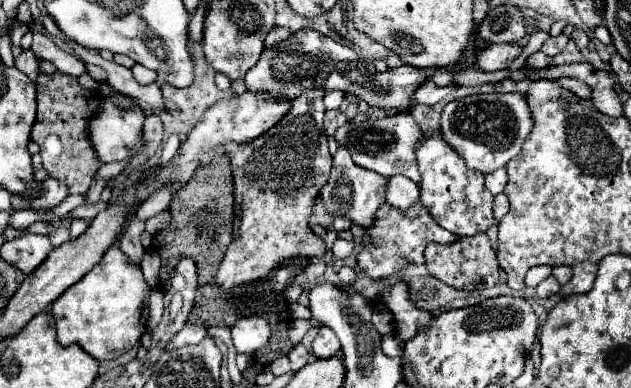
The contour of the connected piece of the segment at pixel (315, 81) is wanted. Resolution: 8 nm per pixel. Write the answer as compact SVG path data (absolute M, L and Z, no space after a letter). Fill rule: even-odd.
M302 29L292 33L286 41L278 43L276 47L264 49L258 63L244 75L244 85L248 91L254 93L268 93L272 97L286 97L296 99L302 91L312 87L322 87L326 91L350 91L356 97L364 99L372 107L390 109L398 107L400 111L408 111L414 101L414 91L424 83L426 75L418 67L402 65L398 69L388 69L386 73L376 73L374 63L360 57L350 47L336 43L334 39L314 31Z

